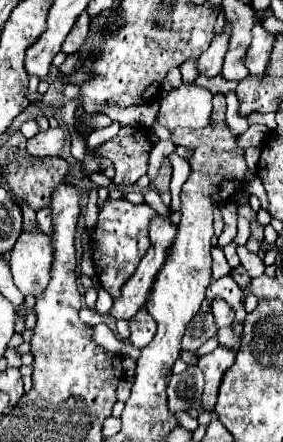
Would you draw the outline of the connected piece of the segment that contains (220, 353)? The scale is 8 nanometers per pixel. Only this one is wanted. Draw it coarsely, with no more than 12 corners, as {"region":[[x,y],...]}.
{"region":[[217,347],[199,357],[205,373],[201,407],[213,411],[223,373],[233,365],[235,353]]}

